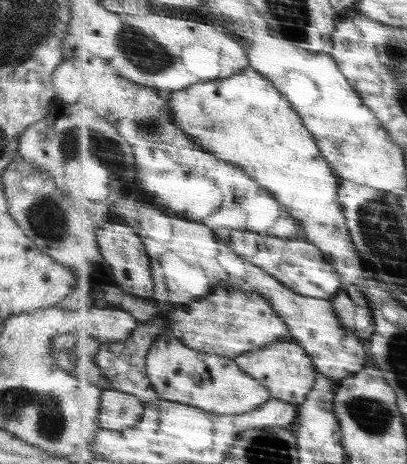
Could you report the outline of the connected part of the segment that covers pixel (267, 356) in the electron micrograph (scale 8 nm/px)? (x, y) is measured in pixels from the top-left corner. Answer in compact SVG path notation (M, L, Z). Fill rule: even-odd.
M280 340L264 350L254 350L235 360L239 362L244 371L259 379L264 386L268 386L273 398L286 400L286 402L298 406L308 400L308 395L315 388L316 379L318 379L315 360L299 341Z

